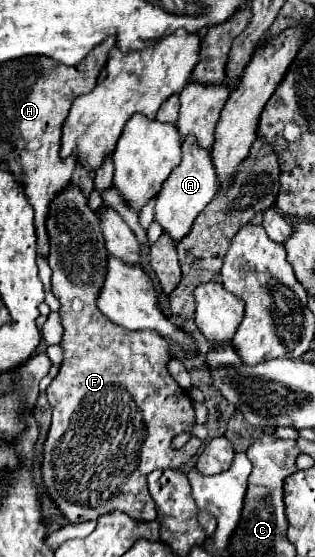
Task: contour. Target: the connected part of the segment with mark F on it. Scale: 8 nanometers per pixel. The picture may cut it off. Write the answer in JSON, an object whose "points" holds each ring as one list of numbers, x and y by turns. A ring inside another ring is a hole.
{"points":[[74,183,64,187,52,199,46,217,46,233,50,241,48,263,52,267,52,293,60,301,58,313,64,325,60,343,64,361,46,389,52,405,52,425,42,453,44,487,68,523,92,521,112,511,122,511,138,521,154,521,158,511,148,493,146,475,160,467,180,469,180,465,184,465,202,445,198,437,192,437,184,447,172,447,172,439,180,433,188,433,194,425,192,399,166,371,170,347,164,337,148,331,120,329,98,311,96,299,106,279,108,251,104,247,100,215,88,207,84,191]]}

